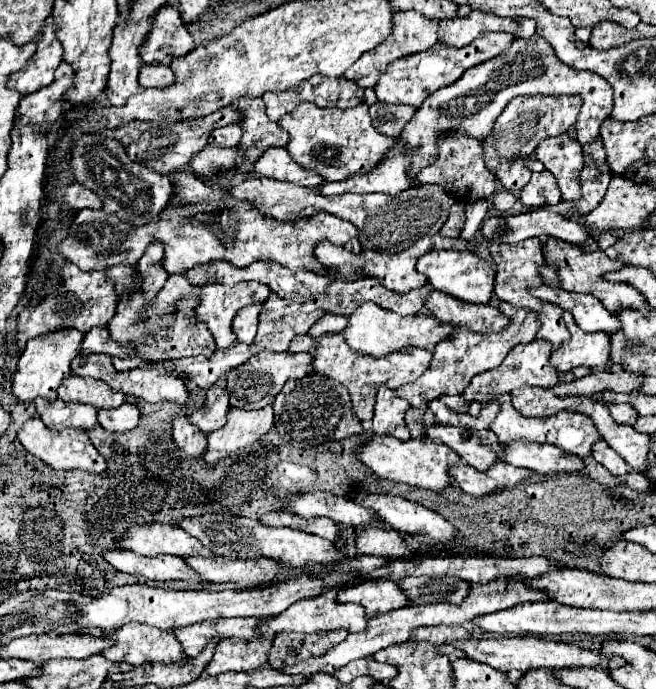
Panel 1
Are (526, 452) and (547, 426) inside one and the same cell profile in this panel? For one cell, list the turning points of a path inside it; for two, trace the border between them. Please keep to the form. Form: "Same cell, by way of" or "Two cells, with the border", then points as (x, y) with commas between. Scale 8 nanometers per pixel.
Two cells, with the border (505, 446), (513, 445), (520, 441), (552, 444), (553, 446), (560, 447), (561, 450), (567, 451), (569, 454), (579, 455), (583, 458)

